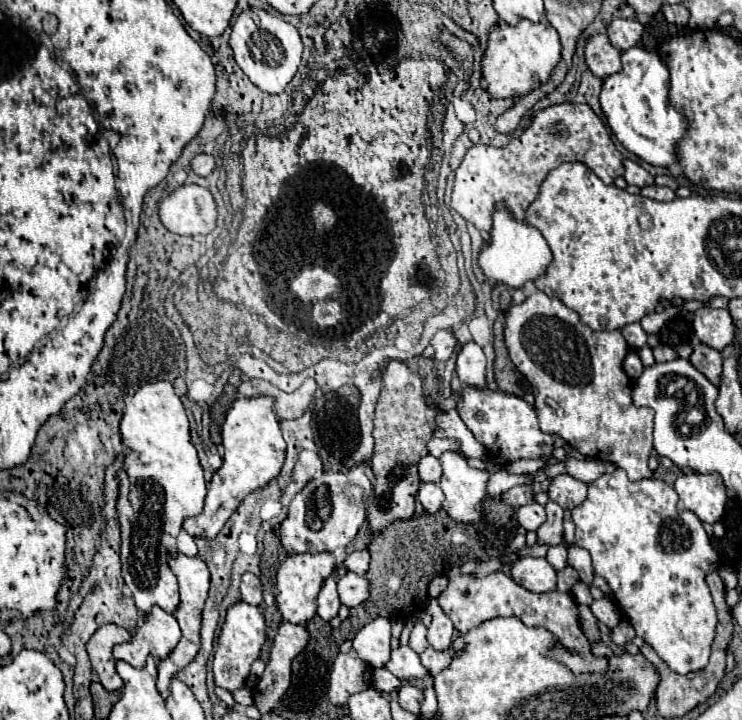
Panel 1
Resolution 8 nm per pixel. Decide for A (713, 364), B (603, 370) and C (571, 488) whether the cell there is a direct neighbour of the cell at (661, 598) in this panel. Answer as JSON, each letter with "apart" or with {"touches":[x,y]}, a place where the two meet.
{"A":"apart","B":{"touches":[628,476]},"C":{"touches":[584,499]}}

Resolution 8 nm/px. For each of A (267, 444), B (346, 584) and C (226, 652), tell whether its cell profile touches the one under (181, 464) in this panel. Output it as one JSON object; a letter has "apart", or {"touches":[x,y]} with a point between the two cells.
{"A":{"touches":[202,508]},"B":"apart","C":"apart"}

